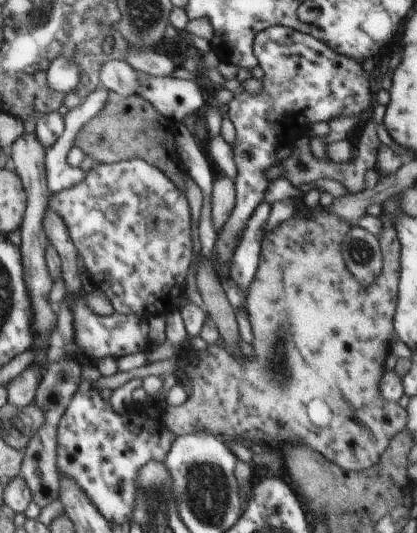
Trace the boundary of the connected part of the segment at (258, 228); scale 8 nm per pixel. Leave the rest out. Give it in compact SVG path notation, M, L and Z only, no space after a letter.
M264 200L253 211L247 226L244 228L240 243L235 249L230 266L230 278L244 289L248 288L255 278L264 229L270 215L271 201Z

